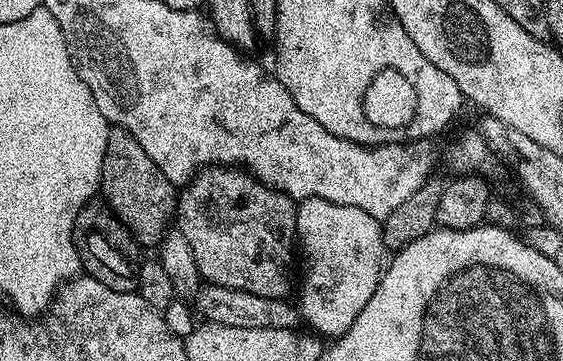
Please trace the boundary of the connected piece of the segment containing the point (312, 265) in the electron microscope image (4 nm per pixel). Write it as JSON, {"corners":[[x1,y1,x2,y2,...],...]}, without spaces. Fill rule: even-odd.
{"corners":[[307,198,297,204,297,240,299,241,299,252,305,255,305,281,300,281,299,292,301,288,301,304,299,303,299,316,302,321,305,320,310,324,312,331,318,337,336,338,342,336,343,333,351,326,351,322,355,322,355,318,359,318,359,310,363,310,363,306,367,306,367,302,371,302,371,294,375,294,375,286,381,280,383,271,383,260,381,264,381,255,386,255,387,249,383,238,381,237,382,221,371,218,371,214,367,214,367,210,359,210,359,206,343,206,339,202,327,202,323,198]]}

